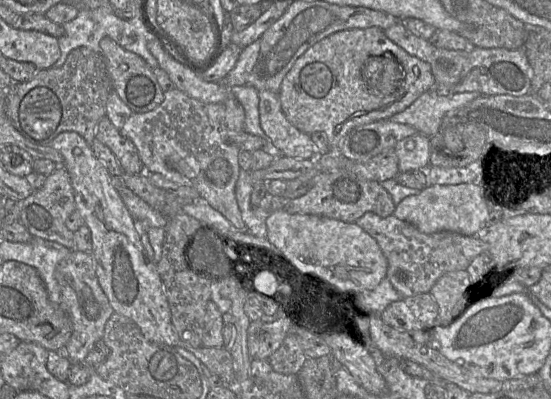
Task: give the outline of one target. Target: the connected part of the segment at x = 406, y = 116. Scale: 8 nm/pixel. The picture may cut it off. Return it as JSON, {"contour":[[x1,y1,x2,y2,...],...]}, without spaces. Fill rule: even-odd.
{"contour":[[433,88,388,120,412,126,418,133,433,137,438,134,441,122,448,112,465,106,479,96,485,95,478,92,463,92,444,96]]}

